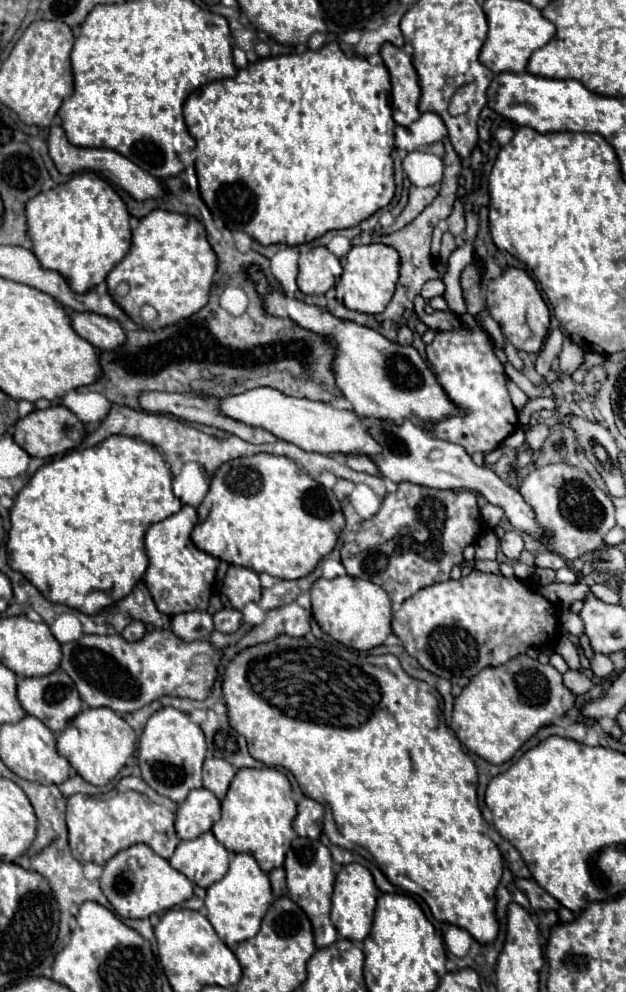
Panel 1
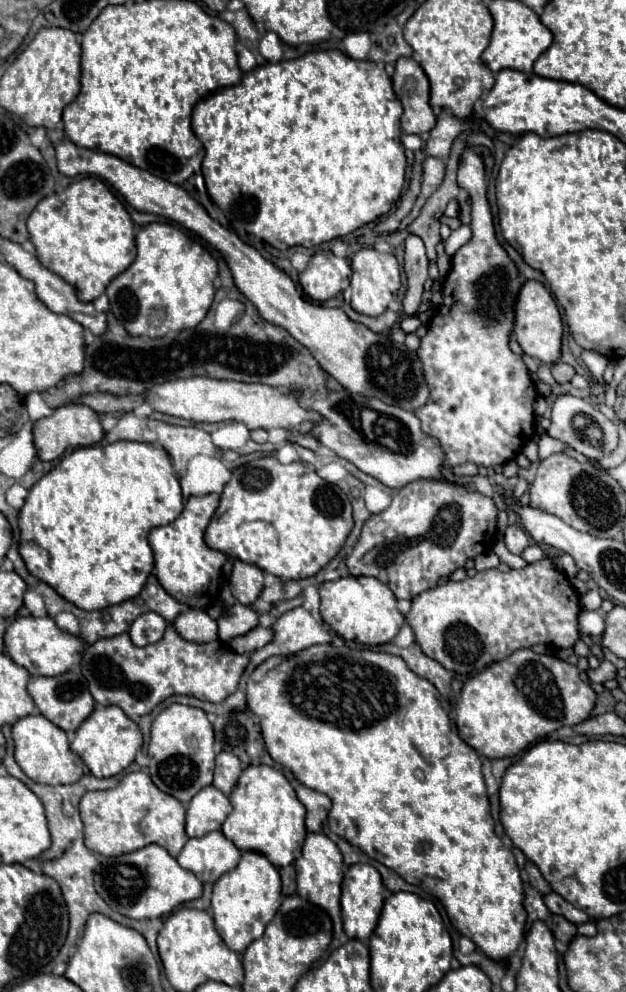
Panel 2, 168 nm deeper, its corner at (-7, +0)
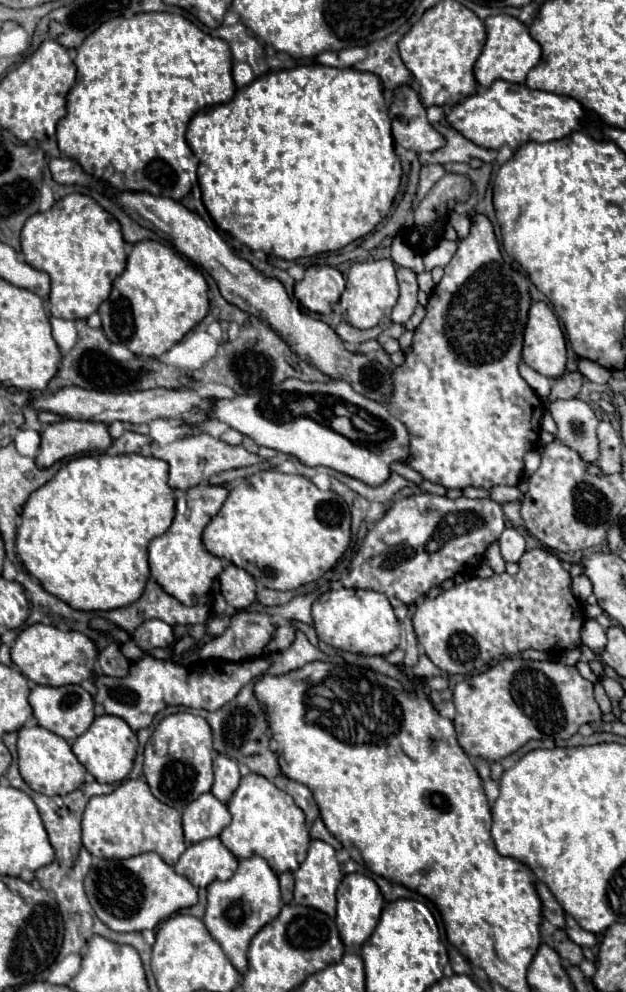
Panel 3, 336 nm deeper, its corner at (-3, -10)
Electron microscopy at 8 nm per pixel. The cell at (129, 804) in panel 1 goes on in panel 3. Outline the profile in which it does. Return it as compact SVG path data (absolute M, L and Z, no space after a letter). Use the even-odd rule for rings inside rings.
M124 780L112 794L106 796L94 796L86 804L84 816L82 816L82 844L84 848L96 856L96 858L132 858L144 852L156 852L168 866L174 866L182 852L186 850L184 834L182 834L182 816L178 810L162 804L156 800L144 780Z

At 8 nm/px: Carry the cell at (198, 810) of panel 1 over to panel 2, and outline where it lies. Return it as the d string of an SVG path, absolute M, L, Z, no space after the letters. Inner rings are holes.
M206 786L188 804L186 834L190 838L200 838L212 830L220 830L230 812L232 804L228 796L214 786Z

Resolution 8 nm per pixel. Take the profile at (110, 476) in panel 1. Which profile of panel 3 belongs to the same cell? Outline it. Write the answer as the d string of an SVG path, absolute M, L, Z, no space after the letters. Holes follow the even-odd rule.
M94 454L94 456L78 456L72 458L68 464L64 464L58 474L46 482L44 486L40 486L38 490L34 490L28 498L28 502L24 504L22 510L22 524L18 526L16 532L16 554L22 560L22 564L26 566L26 570L40 580L42 588L46 592L50 592L52 596L60 598L62 602L66 602L70 608L74 610L116 610L116 608L124 608L132 602L136 602L142 592L144 586L150 578L150 568L148 568L148 542L156 536L162 536L170 524L174 520L174 494L172 488L168 486L168 464L164 460L158 460L154 456L140 456L140 454L118 454L118 456L110 456L110 454Z

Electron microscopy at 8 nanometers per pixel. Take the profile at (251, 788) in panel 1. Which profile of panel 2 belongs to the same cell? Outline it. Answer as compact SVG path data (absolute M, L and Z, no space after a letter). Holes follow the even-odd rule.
M248 766L242 772L234 792L230 794L230 802L234 810L222 824L222 832L236 844L236 848L244 852L260 852L276 868L288 866L296 860L296 850L304 844L306 838L306 808L300 804L294 788L282 776L282 772L270 766Z

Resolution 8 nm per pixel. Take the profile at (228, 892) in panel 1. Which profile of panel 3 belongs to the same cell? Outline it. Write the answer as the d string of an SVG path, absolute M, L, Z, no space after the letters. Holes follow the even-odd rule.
M252 856L240 860L240 866L230 880L212 882L212 886L208 886L208 906L204 914L204 924L210 936L222 946L224 954L234 964L234 968L238 972L244 972L248 964L246 952L250 940L264 924L272 922L278 916L280 908L282 908L282 898L280 898L278 876L264 862L264 858Z

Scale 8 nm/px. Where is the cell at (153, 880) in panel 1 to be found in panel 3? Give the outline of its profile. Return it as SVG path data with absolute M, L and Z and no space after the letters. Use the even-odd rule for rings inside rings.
M156 852L126 860L100 860L86 876L84 888L96 916L114 932L154 930L162 920L198 902L198 890L174 872Z

